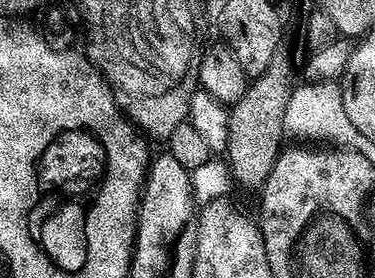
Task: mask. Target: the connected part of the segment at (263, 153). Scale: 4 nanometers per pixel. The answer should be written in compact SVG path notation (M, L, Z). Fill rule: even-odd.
M279 49L272 57L272 65L268 65L268 69L264 69L264 73L247 86L244 97L229 108L230 128L224 155L234 179L238 178L246 185L258 187L265 183L268 173L272 173L274 162L284 147L285 109L295 86L296 67L294 71L293 61L285 55L285 50Z

